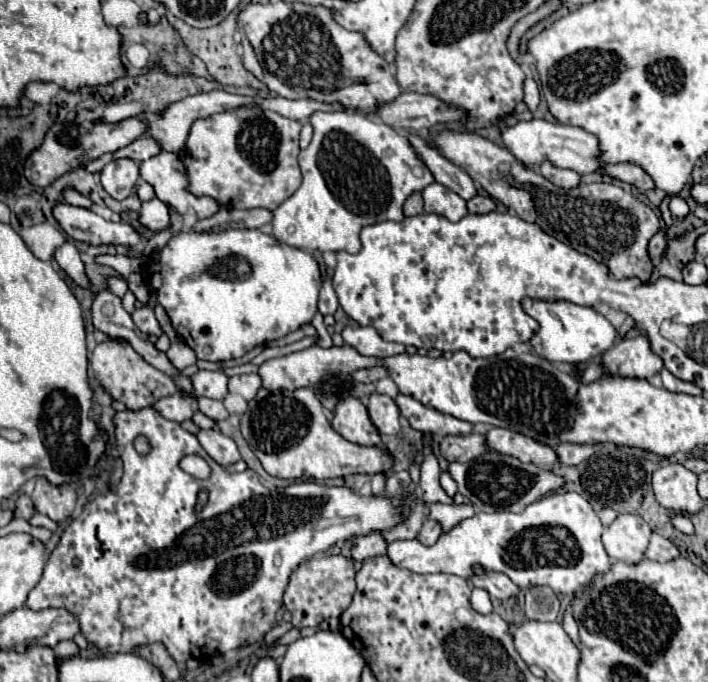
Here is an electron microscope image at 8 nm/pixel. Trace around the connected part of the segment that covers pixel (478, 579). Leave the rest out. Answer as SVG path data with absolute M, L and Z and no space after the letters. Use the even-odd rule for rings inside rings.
M473 565L473 575L469 577L473 587L485 589L491 597L497 599L509 599L519 593L519 587L505 575L497 571L487 571L481 565Z

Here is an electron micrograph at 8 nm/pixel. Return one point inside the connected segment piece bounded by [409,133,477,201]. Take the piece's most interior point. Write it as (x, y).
(444, 171)

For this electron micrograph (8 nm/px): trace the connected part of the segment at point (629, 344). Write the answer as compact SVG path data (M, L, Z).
M645 333L635 339L623 339L603 355L605 373L617 373L623 377L651 379L663 369L663 361L651 351L651 343Z

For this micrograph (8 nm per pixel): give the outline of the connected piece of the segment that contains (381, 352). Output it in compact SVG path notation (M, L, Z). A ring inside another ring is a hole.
M351 325L343 329L343 341L345 345L353 347L357 353L365 355L365 357L393 357L395 353L403 353L405 347L397 343L397 347L401 347L401 351L393 351L394 342L381 339L381 335L373 329L373 327L361 327L361 325Z

